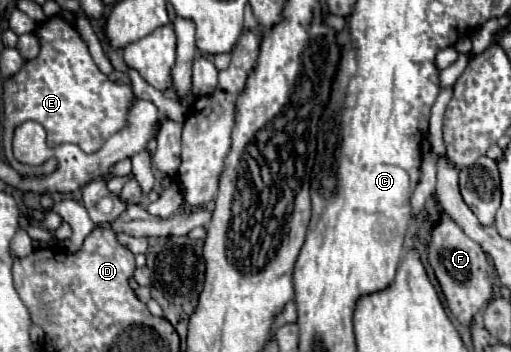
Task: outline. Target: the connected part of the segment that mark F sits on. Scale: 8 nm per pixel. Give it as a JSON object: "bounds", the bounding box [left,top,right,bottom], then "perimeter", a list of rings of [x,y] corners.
{"bounds":[427,208,495,326],"perimeter":[[[439,208],[441,220],[431,230],[431,240],[427,244],[427,260],[435,272],[435,278],[441,284],[443,296],[447,300],[449,310],[457,316],[463,326],[469,326],[473,314],[483,310],[487,302],[493,298],[493,284],[495,284],[495,268],[491,266],[485,250],[473,242],[463,228]]]}

